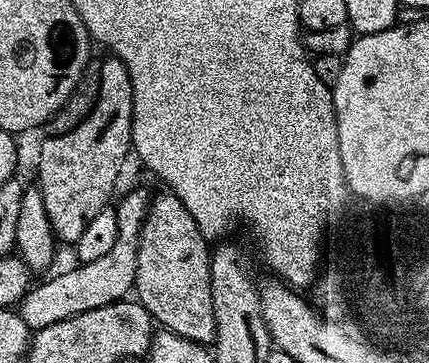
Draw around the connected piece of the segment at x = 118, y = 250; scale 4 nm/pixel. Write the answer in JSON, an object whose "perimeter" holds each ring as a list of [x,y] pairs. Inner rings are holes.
{"perimeter":[[[137,188],[121,195],[117,203],[118,231],[116,244],[112,244],[112,252],[100,256],[100,260],[83,262],[75,265],[75,270],[66,270],[47,282],[31,285],[26,295],[18,301],[16,312],[20,320],[29,330],[36,331],[48,328],[48,324],[60,324],[60,320],[68,320],[72,316],[80,316],[84,312],[92,312],[92,308],[104,308],[114,302],[121,302],[134,289],[136,280],[136,256],[140,248],[140,232],[149,212],[152,194],[144,188]]]}

